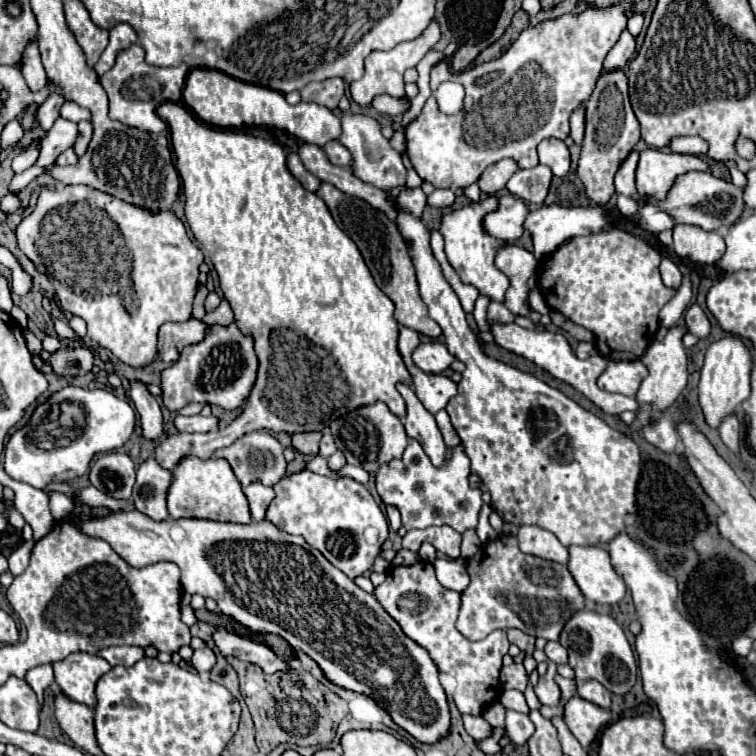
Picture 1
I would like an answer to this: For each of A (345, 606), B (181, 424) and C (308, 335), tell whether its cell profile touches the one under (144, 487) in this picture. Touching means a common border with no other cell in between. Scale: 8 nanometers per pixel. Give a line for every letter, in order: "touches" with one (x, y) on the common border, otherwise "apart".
A: touches (148, 516)
B: apart
C: touches (160, 466)

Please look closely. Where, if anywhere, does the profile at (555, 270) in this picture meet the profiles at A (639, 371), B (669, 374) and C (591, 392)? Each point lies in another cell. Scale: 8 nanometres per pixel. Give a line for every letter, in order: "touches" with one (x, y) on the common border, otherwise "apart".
A: touches (625, 360)
B: touches (646, 348)
C: touches (604, 356)

